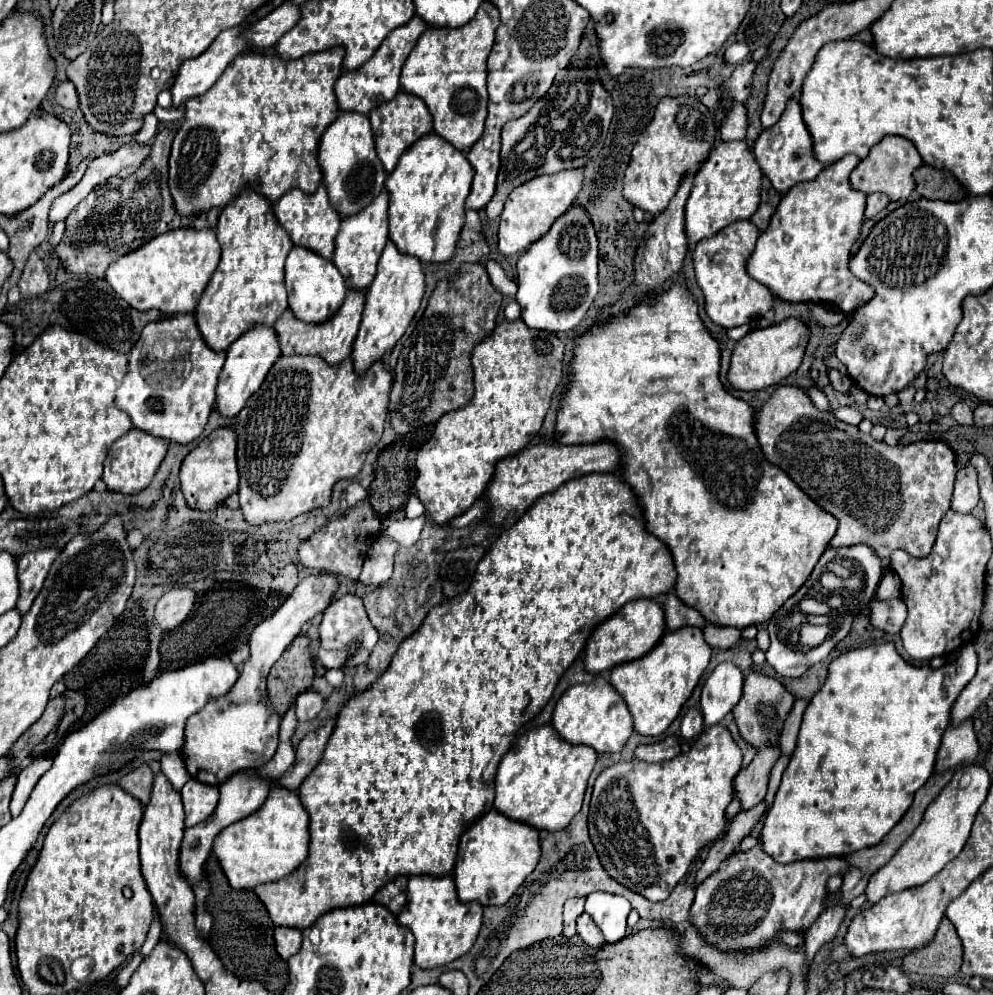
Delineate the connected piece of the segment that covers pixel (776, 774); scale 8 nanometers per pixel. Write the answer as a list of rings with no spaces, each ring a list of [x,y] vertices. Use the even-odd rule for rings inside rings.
[[[781,755],[778,761],[774,764],[770,774],[768,790],[765,796],[765,799],[767,799],[767,803],[771,803],[771,801],[774,800],[775,794],[781,782],[783,771],[787,767],[790,758],[791,755]]]

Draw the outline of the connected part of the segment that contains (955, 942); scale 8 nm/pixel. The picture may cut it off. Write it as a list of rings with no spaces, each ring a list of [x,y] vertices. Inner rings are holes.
[[[945,917],[939,925],[935,939],[913,953],[903,957],[903,971],[935,975],[935,977],[953,977],[959,973],[963,959],[961,939],[953,927],[953,923]]]

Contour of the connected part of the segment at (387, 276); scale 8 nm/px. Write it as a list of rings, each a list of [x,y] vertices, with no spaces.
[[[387,243],[377,265],[377,275],[365,295],[363,319],[357,333],[357,347],[353,347],[351,353],[351,361],[355,365],[357,375],[363,377],[373,363],[381,361],[385,353],[393,351],[393,347],[397,345],[397,341],[403,337],[409,323],[413,321],[421,305],[423,293],[425,293],[425,277],[421,271],[421,263],[415,263],[415,259],[399,255],[399,251],[391,243]]]

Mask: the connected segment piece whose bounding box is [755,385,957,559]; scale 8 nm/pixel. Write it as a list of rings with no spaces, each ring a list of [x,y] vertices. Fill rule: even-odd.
[[[779,387],[773,397],[757,411],[755,431],[765,457],[781,467],[819,507],[831,513],[837,521],[837,533],[831,547],[869,545],[877,557],[887,559],[891,551],[905,549],[917,559],[927,557],[933,549],[939,521],[949,509],[953,481],[955,481],[955,455],[943,441],[917,441],[911,445],[889,447],[883,441],[873,441],[871,435],[861,433],[855,425],[835,419],[833,411],[819,411],[801,387]]]

